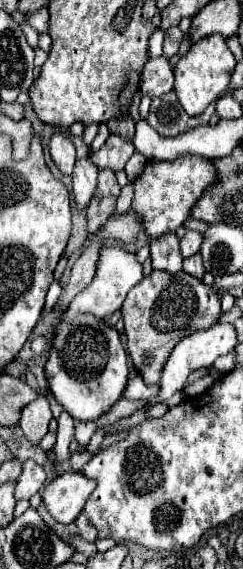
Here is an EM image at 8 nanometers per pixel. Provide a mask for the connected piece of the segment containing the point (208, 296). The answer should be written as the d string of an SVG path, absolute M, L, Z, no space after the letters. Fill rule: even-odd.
M153 271L151 277L145 277L133 291L129 291L123 307L123 321L125 321L125 337L127 337L127 351L133 359L135 369L143 377L147 385L159 385L163 365L173 351L173 347L197 329L207 329L217 323L221 313L221 299L219 295L205 285L201 279L193 279L191 275L179 271L175 275L167 271ZM155 323L161 325L181 325L181 327L165 327L157 329Z

